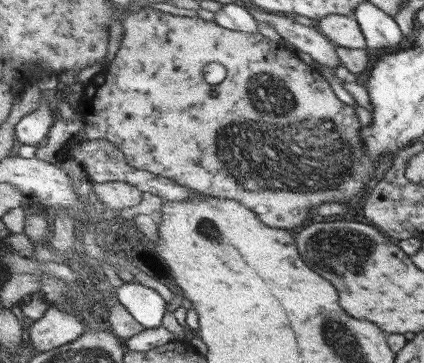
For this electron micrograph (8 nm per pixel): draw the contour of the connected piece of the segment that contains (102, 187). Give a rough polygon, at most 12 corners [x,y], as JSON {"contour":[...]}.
{"contour":[[94,182],[92,189],[112,215],[142,202],[128,182]]}

